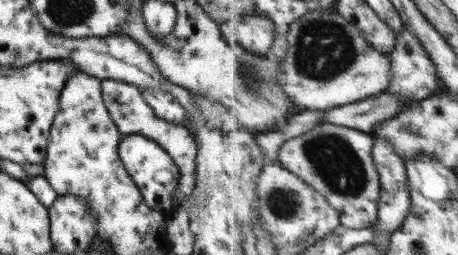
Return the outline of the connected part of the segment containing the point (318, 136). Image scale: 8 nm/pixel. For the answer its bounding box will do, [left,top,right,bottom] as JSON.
[280,122,384,228]

